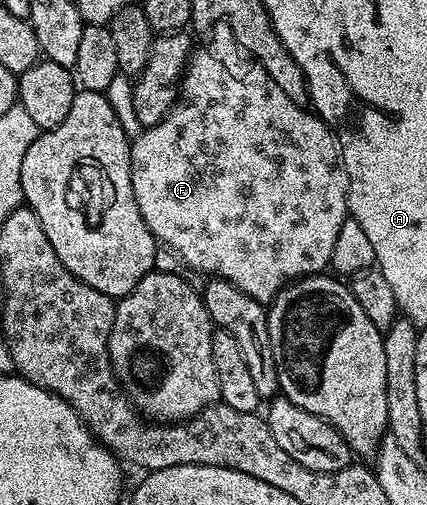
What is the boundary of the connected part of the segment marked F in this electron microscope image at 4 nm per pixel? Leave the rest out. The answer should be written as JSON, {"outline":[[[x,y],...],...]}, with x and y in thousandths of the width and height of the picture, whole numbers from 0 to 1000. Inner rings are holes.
{"outline":[[[513,44],[499,48],[485,71],[487,81],[482,81],[471,95],[468,89],[452,93],[450,111],[440,117],[440,127],[431,135],[431,152],[422,158],[422,186],[412,194],[412,208],[389,226],[389,234],[379,234],[379,242],[370,242],[370,250],[351,250],[349,253],[335,255],[335,261],[307,279],[309,319],[304,321],[304,345],[309,347],[314,400],[323,400],[323,424],[333,424],[342,448],[356,457],[358,471],[382,485],[391,497],[415,503],[431,525],[452,531],[454,537],[475,541],[480,549],[511,554],[536,554],[548,566],[557,566],[557,574],[585,582],[585,590],[595,590],[609,602],[625,604],[663,574],[663,570],[674,568],[686,554],[698,554],[707,547],[738,547],[756,541],[761,533],[775,525],[778,505],[782,503],[782,479],[792,479],[792,455],[801,455],[806,438],[817,434],[815,347],[806,341],[806,327],[796,315],[796,283],[787,279],[785,259],[780,259],[770,248],[761,246],[738,222],[714,212],[714,208],[679,202],[679,194],[670,194],[670,184],[653,174],[651,162],[642,162],[642,154],[632,154],[632,147],[623,147],[623,139],[616,131],[564,95],[560,83],[548,75],[548,67],[539,59],[534,48],[518,48]]]}

